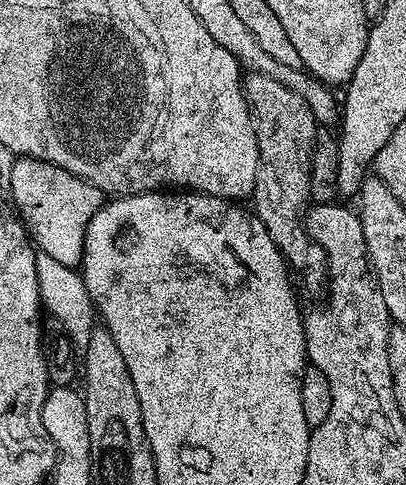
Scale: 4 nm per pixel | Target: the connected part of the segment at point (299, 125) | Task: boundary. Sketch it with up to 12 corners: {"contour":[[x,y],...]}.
{"contour":[[245,77],[252,211],[297,283],[327,287],[306,233],[316,121],[276,78]]}

